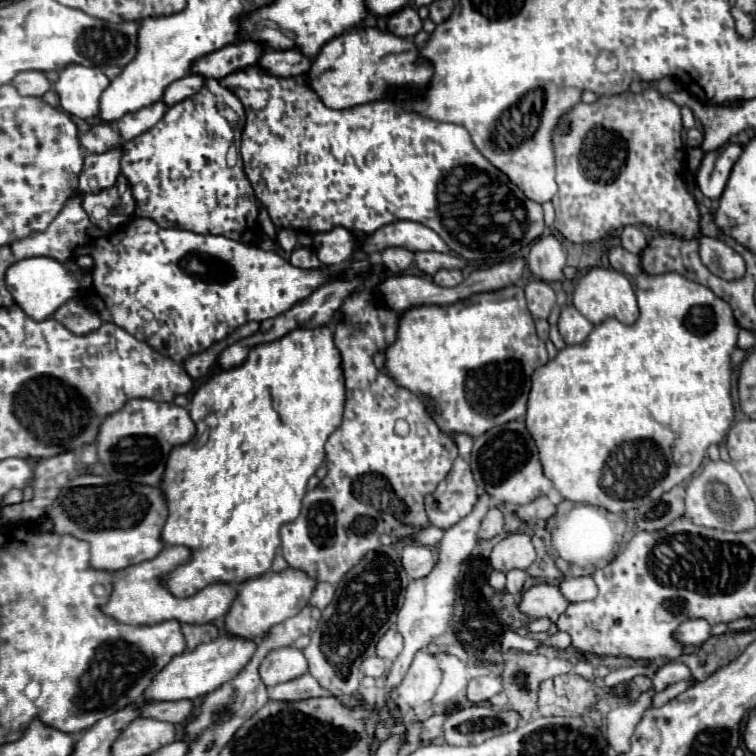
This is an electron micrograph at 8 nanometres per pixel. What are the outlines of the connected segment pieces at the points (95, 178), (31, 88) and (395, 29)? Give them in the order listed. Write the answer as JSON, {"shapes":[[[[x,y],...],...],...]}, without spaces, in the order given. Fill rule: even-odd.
{"shapes":[[[[113,148],[103,154],[87,154],[85,170],[79,176],[79,192],[93,194],[111,188],[121,174],[123,148]]],[[[27,70],[27,72],[19,72],[13,82],[13,86],[17,86],[19,94],[29,94],[29,96],[43,96],[51,84],[45,76],[45,72],[41,70]]],[[[411,6],[401,8],[399,12],[395,12],[395,14],[387,20],[387,28],[389,28],[393,34],[401,36],[401,38],[413,38],[413,36],[421,30],[421,26],[423,26],[423,22],[421,22],[417,10],[411,8]]]]}

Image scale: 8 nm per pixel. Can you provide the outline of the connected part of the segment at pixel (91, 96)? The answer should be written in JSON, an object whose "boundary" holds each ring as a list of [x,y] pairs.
{"boundary":[[[71,64],[59,74],[53,90],[61,96],[61,108],[77,118],[93,118],[99,114],[99,98],[111,80],[101,68]]]}

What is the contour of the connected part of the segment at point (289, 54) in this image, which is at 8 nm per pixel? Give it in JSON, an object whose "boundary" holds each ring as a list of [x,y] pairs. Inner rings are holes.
{"boundary":[[[267,48],[265,54],[261,56],[259,64],[269,66],[273,74],[305,74],[311,68],[311,58],[305,56],[299,48],[289,48],[289,50],[271,50]]]}

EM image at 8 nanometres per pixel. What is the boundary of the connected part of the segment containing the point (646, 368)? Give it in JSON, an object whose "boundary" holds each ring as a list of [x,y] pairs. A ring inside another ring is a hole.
{"boundary":[[[667,272],[667,274],[657,274],[657,276],[639,274],[635,276],[635,284],[637,284],[635,292],[639,300],[639,310],[641,310],[641,316],[637,318],[637,322],[627,326],[619,322],[617,318],[607,318],[605,322],[593,328],[585,344],[565,346],[563,350],[559,350],[559,354],[553,360],[537,368],[533,374],[533,386],[531,386],[531,394],[527,402],[527,416],[525,416],[529,432],[533,434],[533,438],[537,438],[537,448],[541,454],[545,476],[553,482],[553,486],[571,502],[603,506],[609,512],[627,510],[631,508],[631,504],[635,510],[637,506],[645,506],[645,502],[661,498],[665,490],[671,490],[673,486],[689,480],[693,472],[701,466],[707,448],[711,444],[723,442],[735,416],[733,398],[731,398],[731,354],[737,348],[737,334],[741,328],[737,320],[733,318],[731,306],[723,298],[715,296],[707,286],[691,282],[677,272]]]}

